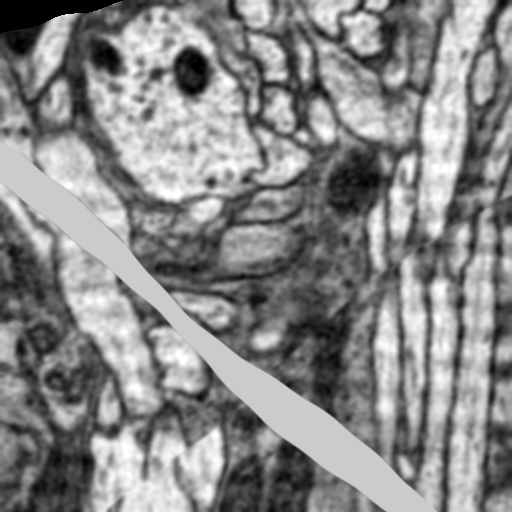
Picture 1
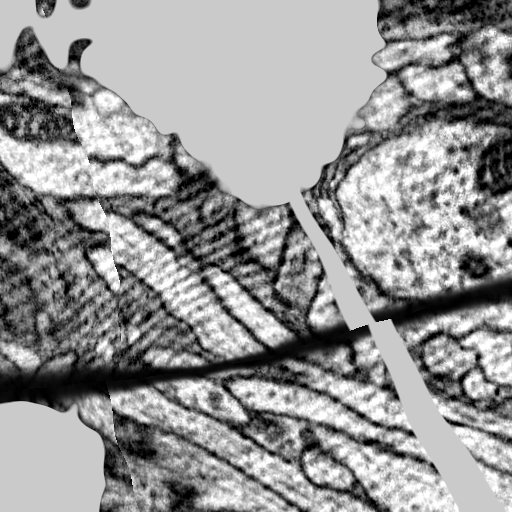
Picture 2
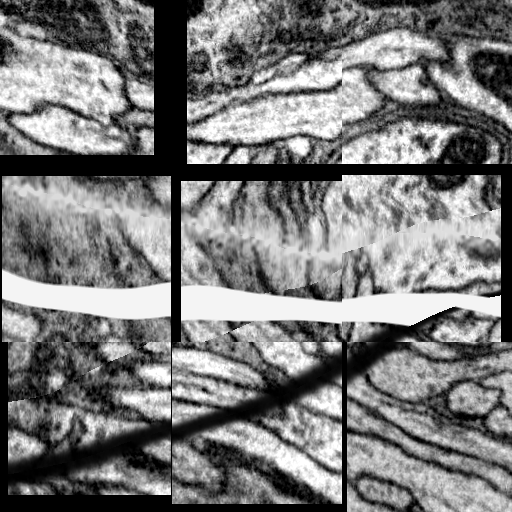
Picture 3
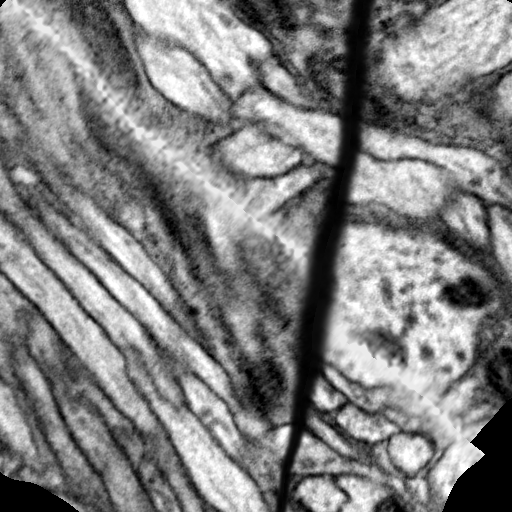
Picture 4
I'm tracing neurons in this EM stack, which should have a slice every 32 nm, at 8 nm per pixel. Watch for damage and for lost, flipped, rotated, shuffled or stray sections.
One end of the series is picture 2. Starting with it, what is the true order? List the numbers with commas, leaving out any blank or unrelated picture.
2, 3, 4, 1

